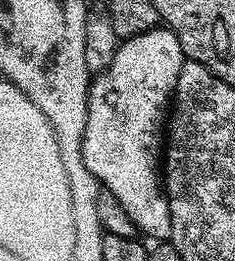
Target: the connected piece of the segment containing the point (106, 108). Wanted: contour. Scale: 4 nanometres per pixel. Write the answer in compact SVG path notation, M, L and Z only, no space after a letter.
M159 25L153 27L148 33L140 33L136 37L131 39L123 39L118 44L118 49L115 53L115 59L107 67L106 71L99 74L97 78L93 80L90 84L90 96L88 97L87 105L87 125L83 131L83 141L82 141L82 155L83 162L87 166L91 174L94 175L95 180L99 184L106 186L108 190L114 194L114 199L119 203L120 206L126 210L126 215L147 235L150 239L162 239L158 241L169 240L170 230L172 229L172 217L170 216L170 201L166 197L166 189L164 186L163 176L160 174L160 164L164 159L164 139L158 136L158 130L163 130L164 120L168 115L168 108L172 103L172 96L174 93L174 87L178 84L178 78L182 72L182 64L187 62L186 55L182 51L182 46L180 41L176 37L176 33L171 31L169 27L165 25Z

